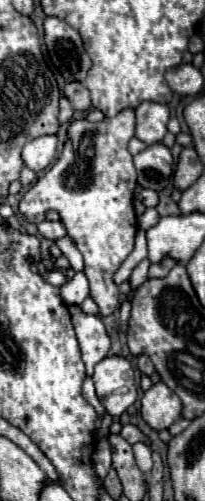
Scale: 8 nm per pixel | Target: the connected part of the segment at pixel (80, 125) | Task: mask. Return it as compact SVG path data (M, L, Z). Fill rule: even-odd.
M125 108L117 116L101 122L89 122L85 118L73 120L67 136L73 152L69 148L63 150L51 170L25 192L19 202L19 212L33 224L39 224L47 210L61 214L67 234L83 254L85 276L89 278L91 296L101 310L99 316L107 316L119 304L119 288L113 282L113 274L131 254L137 232L133 212L137 172L127 150L129 140L135 136L135 110Z

